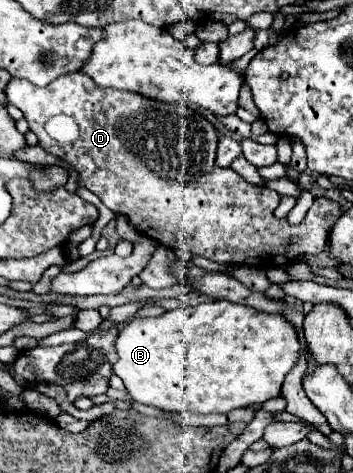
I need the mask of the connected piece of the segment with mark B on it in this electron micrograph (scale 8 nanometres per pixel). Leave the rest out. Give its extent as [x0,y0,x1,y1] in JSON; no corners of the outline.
[114,300,300,414]

